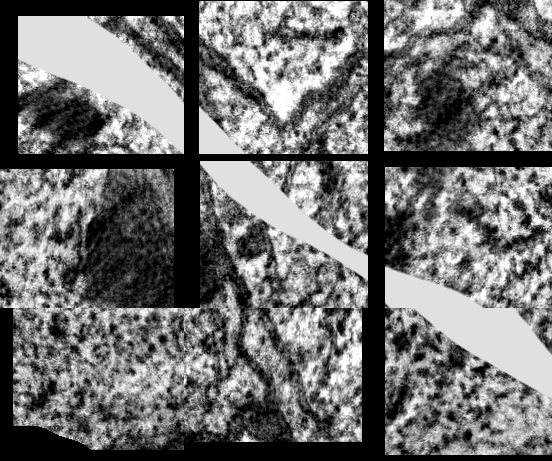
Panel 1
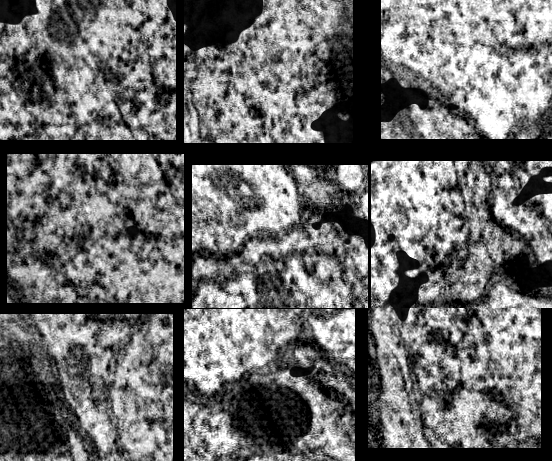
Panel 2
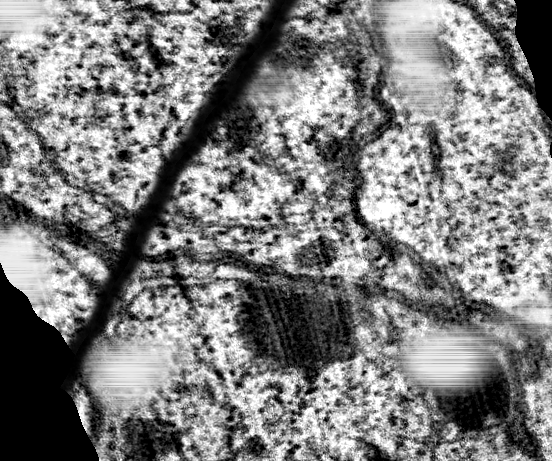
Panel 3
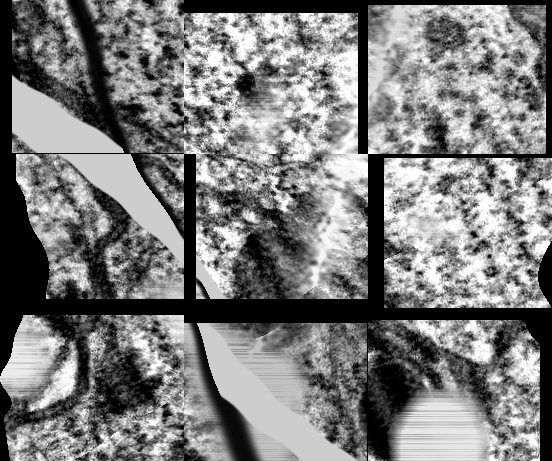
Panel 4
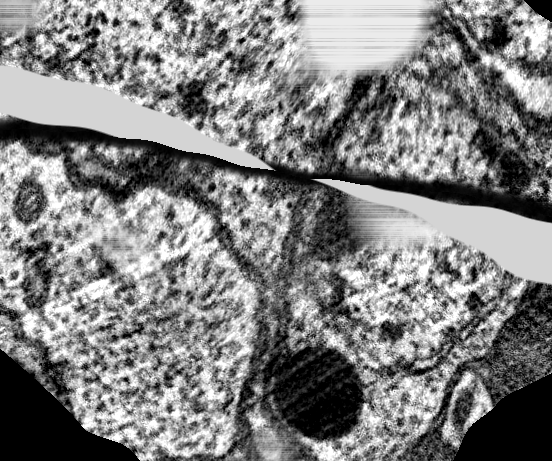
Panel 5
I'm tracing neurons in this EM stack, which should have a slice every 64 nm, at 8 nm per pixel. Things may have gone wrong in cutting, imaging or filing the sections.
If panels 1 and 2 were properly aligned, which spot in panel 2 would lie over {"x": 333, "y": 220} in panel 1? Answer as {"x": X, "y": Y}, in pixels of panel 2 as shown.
{"x": 161, "y": 394}

